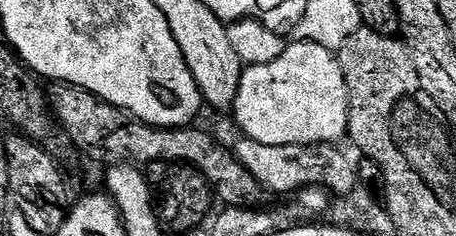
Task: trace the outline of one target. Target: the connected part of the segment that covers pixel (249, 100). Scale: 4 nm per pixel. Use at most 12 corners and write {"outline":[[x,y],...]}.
{"outline":[[292,40],[244,68],[235,121],[266,145],[347,137],[334,52]]}

